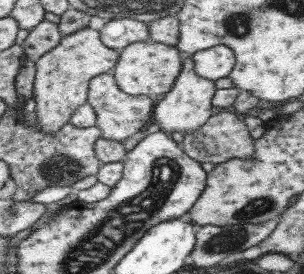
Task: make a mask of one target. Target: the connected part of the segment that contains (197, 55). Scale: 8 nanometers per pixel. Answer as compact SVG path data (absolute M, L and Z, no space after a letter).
M225 45L194 51L190 59L195 75L211 82L226 77L235 64L233 51Z

